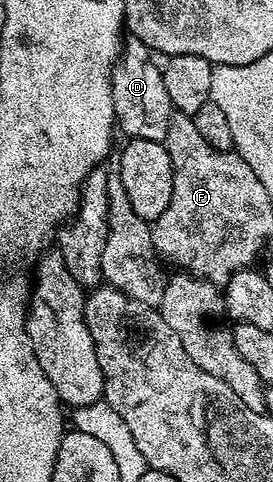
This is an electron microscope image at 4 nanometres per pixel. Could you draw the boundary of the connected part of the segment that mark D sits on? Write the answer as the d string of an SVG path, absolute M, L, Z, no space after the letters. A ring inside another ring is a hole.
M133 35L122 43L121 52L112 70L112 108L114 121L125 136L164 142L172 115L175 113L167 88L163 85L162 69L155 64L149 46Z

